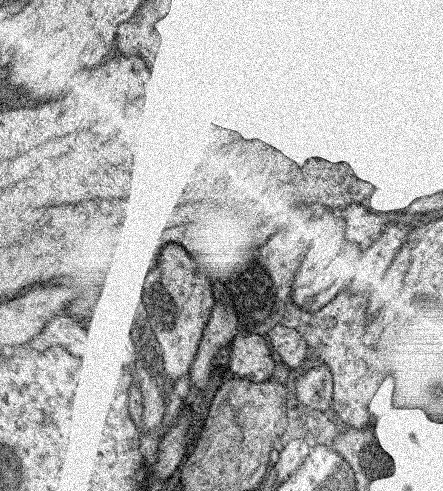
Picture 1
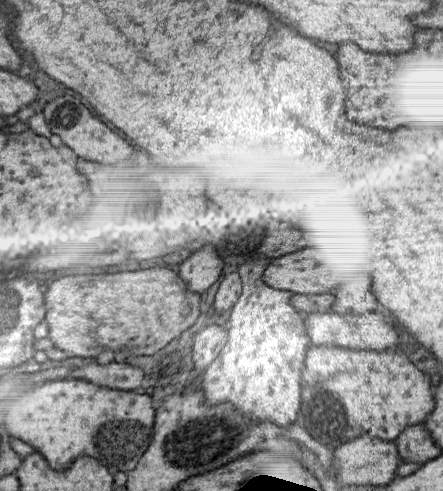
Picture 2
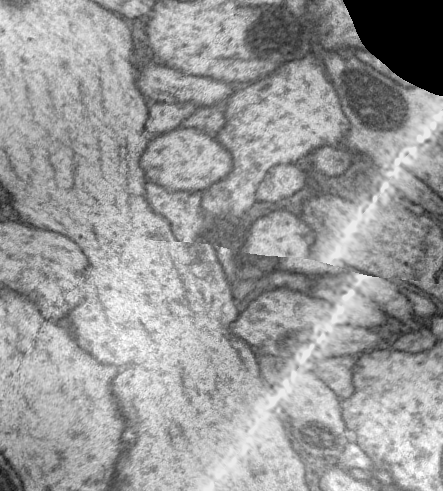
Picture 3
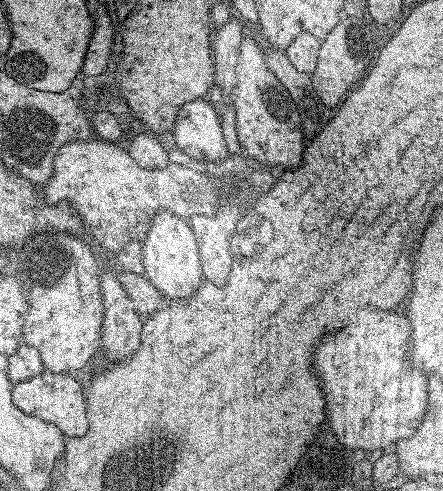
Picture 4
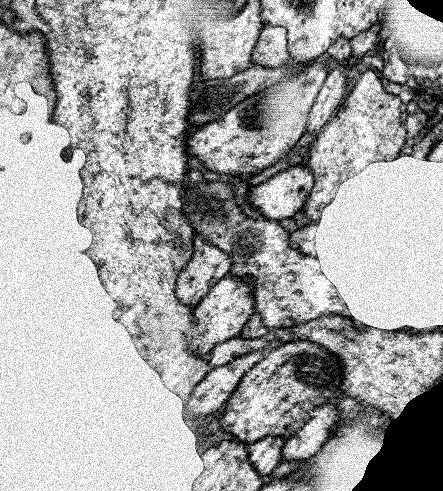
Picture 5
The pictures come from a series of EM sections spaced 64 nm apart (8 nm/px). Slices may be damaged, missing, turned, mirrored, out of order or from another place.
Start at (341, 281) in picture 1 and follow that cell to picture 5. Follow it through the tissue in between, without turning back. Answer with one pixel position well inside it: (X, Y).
(223, 312)

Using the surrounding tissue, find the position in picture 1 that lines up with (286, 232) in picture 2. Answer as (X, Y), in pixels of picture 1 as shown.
(284, 247)

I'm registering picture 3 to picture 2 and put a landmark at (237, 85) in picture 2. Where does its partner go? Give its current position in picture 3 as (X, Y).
(166, 362)

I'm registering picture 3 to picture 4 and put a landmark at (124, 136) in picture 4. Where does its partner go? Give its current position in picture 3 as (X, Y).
(313, 167)

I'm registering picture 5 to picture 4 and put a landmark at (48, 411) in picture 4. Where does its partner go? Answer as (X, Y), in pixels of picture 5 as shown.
(221, 482)

